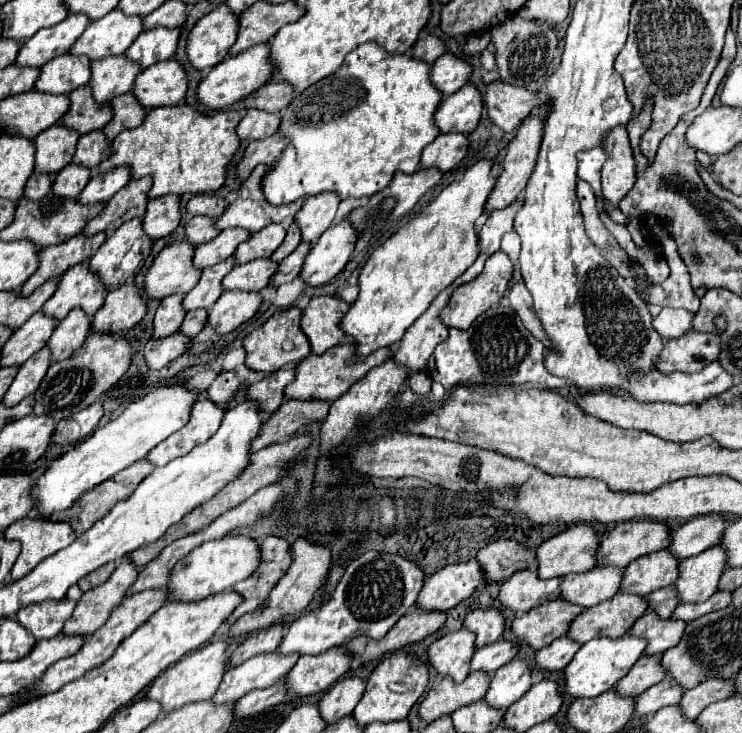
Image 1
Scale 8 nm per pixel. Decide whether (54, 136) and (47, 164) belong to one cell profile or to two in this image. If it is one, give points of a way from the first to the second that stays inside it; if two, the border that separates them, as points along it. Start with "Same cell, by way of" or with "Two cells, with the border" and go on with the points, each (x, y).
Same cell, by way of (43, 148)

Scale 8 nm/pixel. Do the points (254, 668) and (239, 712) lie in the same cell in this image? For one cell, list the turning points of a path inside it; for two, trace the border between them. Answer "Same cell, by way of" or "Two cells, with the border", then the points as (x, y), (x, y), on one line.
Two cells, with the border (235, 703), (254, 690), (263, 690), (282, 682)

